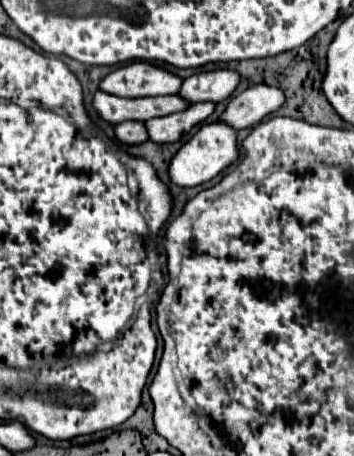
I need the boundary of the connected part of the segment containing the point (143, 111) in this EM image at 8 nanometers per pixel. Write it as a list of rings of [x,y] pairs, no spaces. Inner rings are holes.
[[[98,91],[92,99],[92,107],[104,121],[108,121],[110,125],[118,125],[122,121],[148,121],[152,117],[164,117],[186,109],[188,103],[178,95],[122,99]]]

